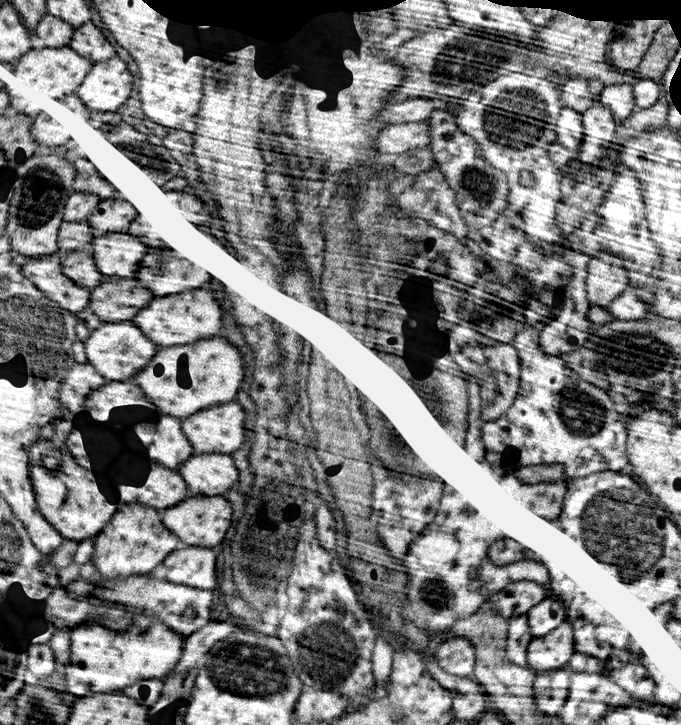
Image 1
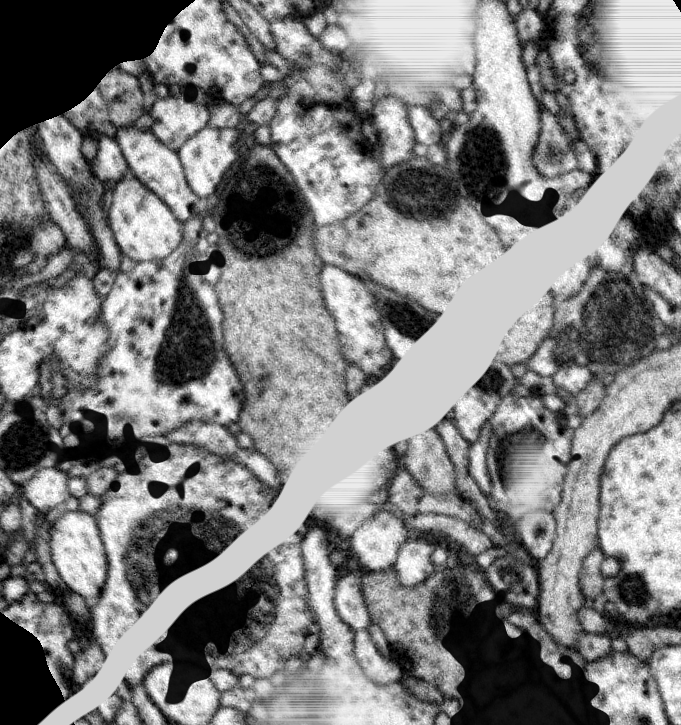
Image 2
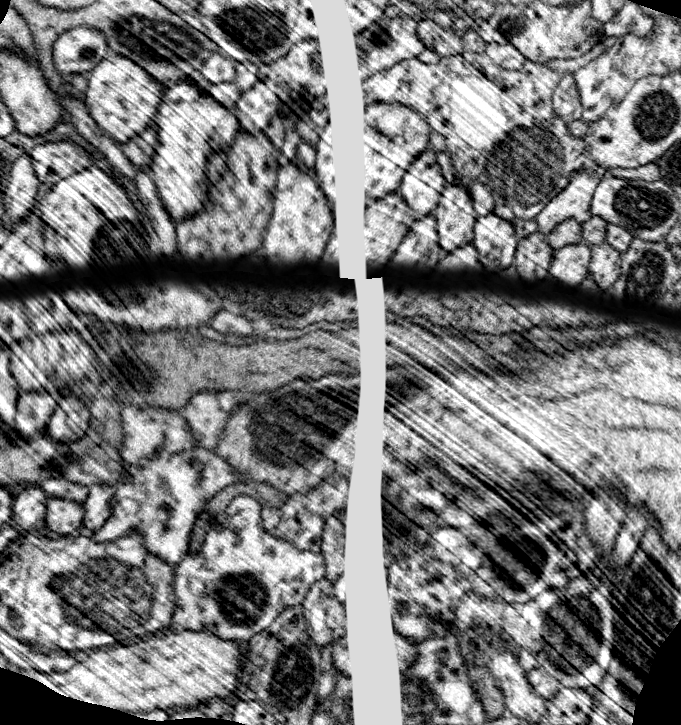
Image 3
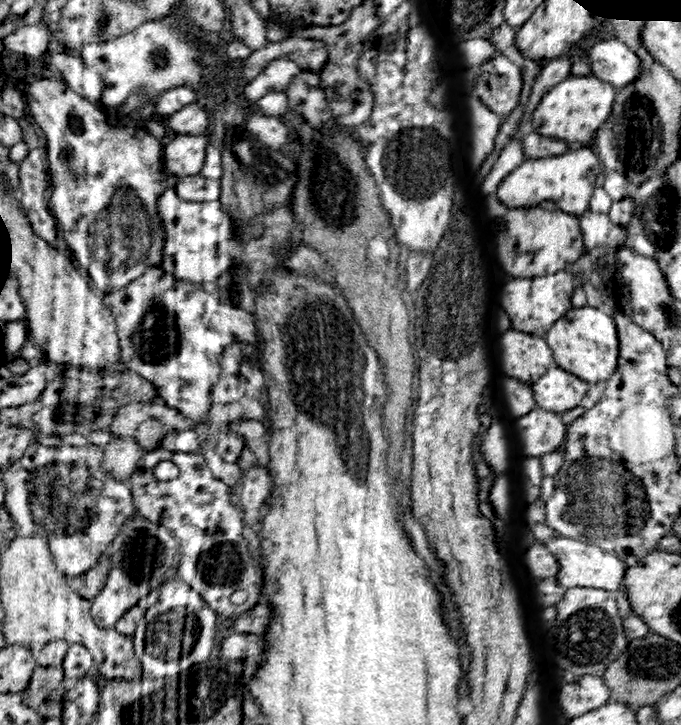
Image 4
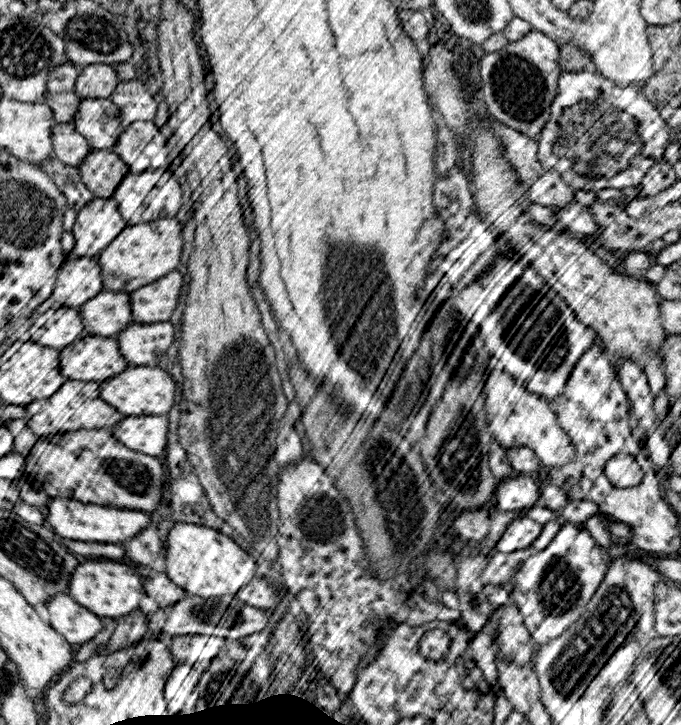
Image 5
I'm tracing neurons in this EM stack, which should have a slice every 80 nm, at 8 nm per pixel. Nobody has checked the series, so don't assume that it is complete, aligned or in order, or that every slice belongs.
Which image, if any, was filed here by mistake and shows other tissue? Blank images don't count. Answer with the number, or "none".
2

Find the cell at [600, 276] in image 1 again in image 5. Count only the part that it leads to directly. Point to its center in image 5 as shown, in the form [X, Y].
[549, 190]

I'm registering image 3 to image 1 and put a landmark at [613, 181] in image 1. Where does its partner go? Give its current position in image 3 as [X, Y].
[488, 703]

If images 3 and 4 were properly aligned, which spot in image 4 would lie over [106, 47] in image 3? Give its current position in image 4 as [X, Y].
[619, 83]

